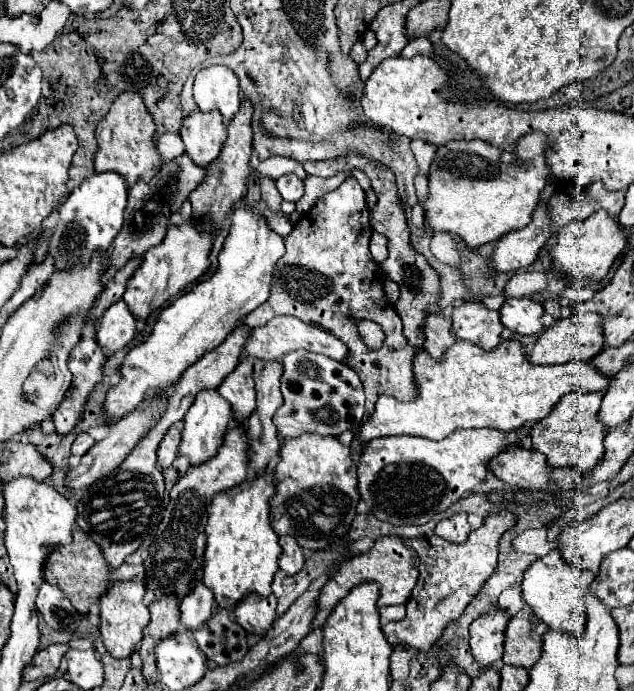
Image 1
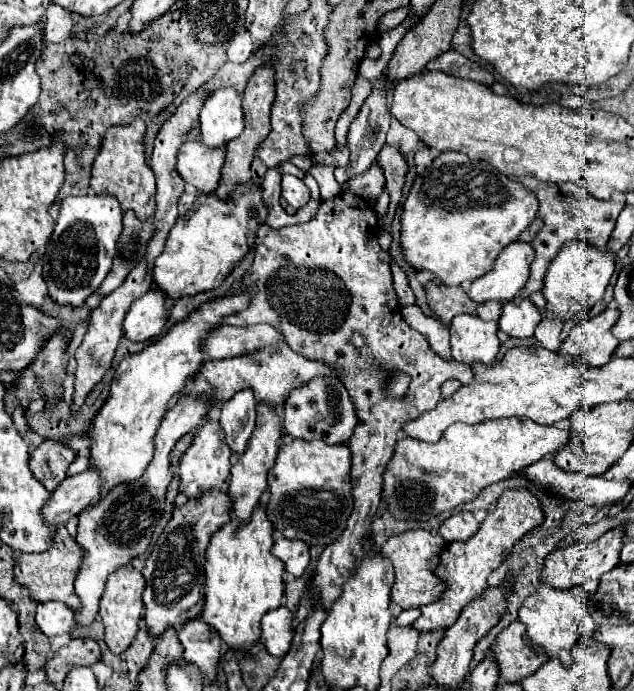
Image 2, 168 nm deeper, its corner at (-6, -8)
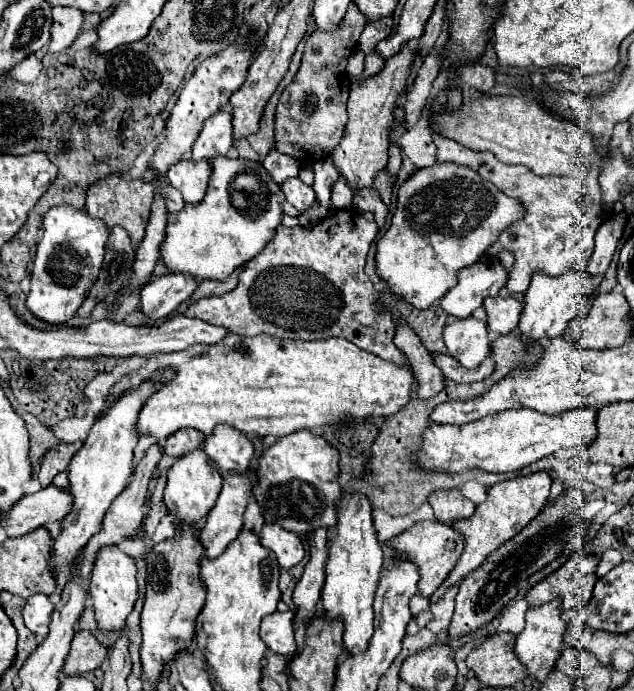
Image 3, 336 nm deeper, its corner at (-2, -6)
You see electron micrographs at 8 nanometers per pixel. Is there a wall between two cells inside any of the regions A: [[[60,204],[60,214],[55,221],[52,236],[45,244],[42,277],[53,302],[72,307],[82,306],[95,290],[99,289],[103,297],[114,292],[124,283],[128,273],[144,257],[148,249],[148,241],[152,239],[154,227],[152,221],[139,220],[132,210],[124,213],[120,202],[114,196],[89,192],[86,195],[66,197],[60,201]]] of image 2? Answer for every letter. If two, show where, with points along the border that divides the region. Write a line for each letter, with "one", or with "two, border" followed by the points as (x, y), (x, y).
A: two, border (124, 213), (122, 216), (122, 228), (117, 239), (111, 267), (98, 286), (99, 288)

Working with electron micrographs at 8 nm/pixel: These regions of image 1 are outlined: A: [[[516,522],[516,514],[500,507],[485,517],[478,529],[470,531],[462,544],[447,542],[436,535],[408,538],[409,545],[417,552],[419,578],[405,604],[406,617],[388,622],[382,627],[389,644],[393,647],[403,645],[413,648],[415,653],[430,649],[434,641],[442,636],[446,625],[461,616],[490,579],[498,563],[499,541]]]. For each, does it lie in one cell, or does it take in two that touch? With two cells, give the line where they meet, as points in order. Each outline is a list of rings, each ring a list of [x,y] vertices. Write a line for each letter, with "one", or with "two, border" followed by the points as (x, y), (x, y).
A: one

